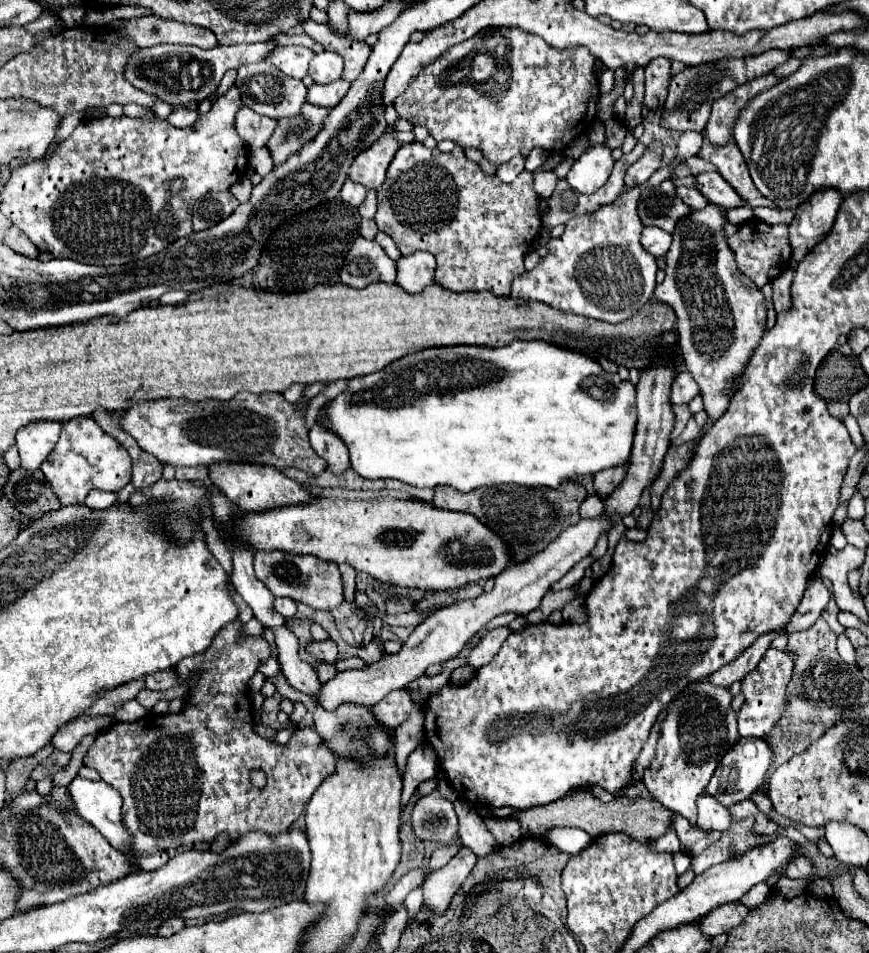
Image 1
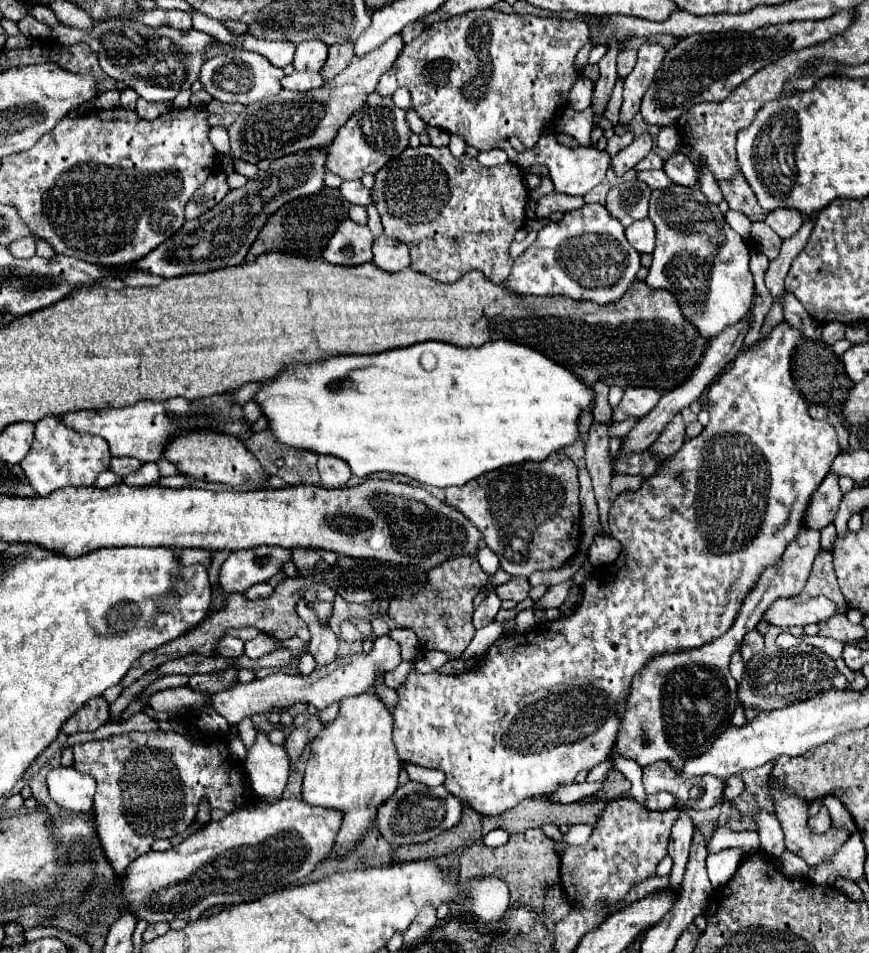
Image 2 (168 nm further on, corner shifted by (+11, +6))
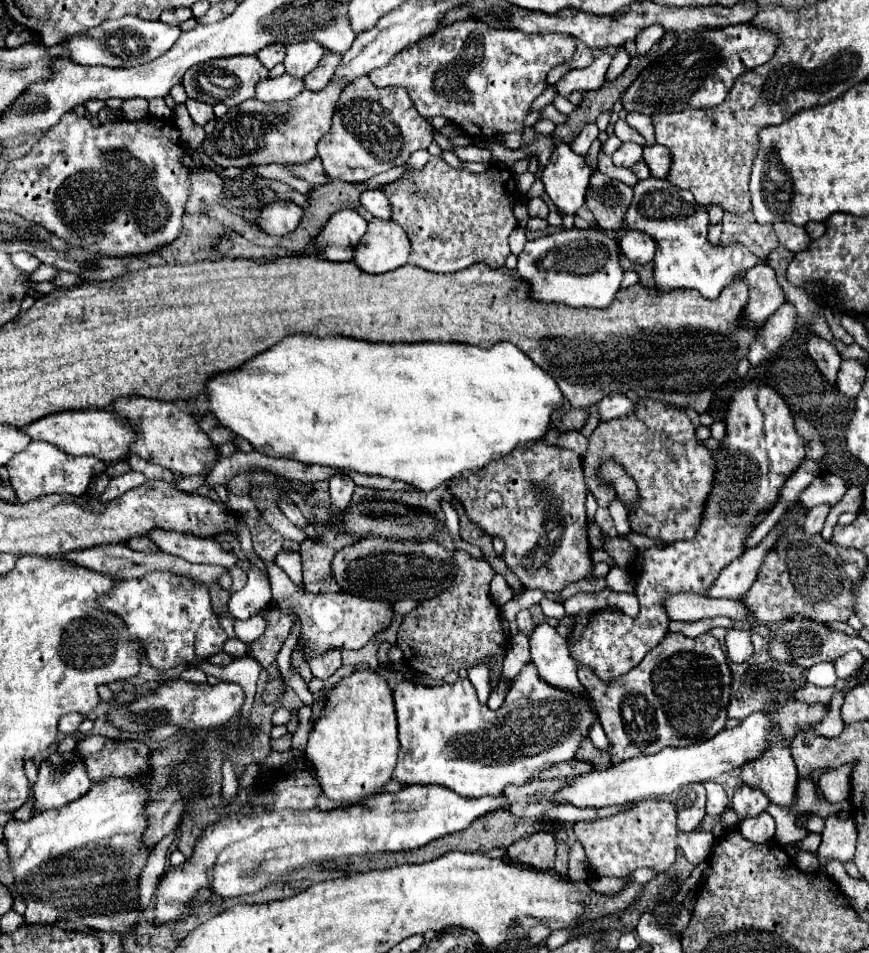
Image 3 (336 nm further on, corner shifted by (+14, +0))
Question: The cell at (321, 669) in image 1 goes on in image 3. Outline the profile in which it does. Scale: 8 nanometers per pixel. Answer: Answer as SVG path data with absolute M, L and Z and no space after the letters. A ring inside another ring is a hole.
M242 656L242 658L236 658L228 666L216 666L216 664L208 664L208 660L204 660L204 662L196 664L196 668L200 668L206 676L216 676L224 682L240 684L244 688L244 692L248 692L248 704L244 706L244 712L242 712L242 724L246 724L252 702L254 702L254 694L256 694L256 682L262 672L260 662L252 656Z

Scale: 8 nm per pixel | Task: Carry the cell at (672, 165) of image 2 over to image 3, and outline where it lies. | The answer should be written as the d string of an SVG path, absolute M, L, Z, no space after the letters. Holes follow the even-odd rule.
M660 144L644 146L644 162L648 164L654 178L666 178L672 166L672 152Z

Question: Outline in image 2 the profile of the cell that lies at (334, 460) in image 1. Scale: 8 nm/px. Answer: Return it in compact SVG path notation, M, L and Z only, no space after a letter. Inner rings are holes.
M319 456L319 474L325 488L343 488L351 478L351 470L341 458L335 456Z

